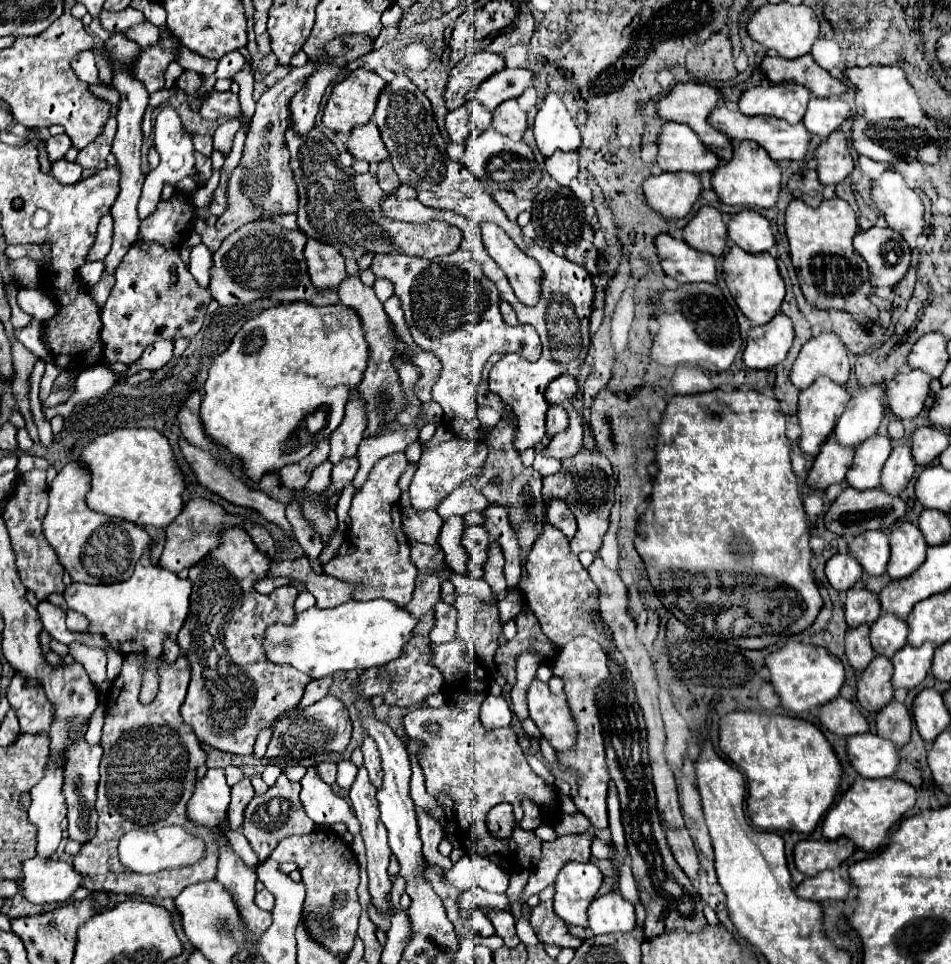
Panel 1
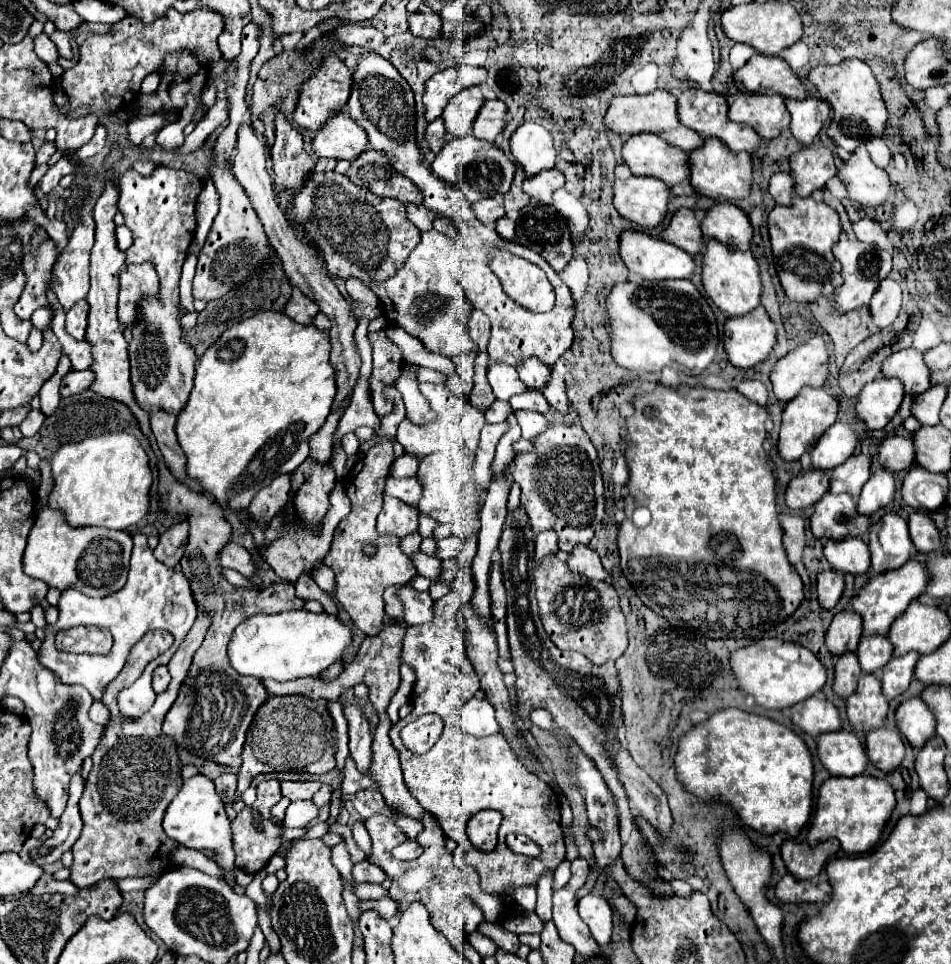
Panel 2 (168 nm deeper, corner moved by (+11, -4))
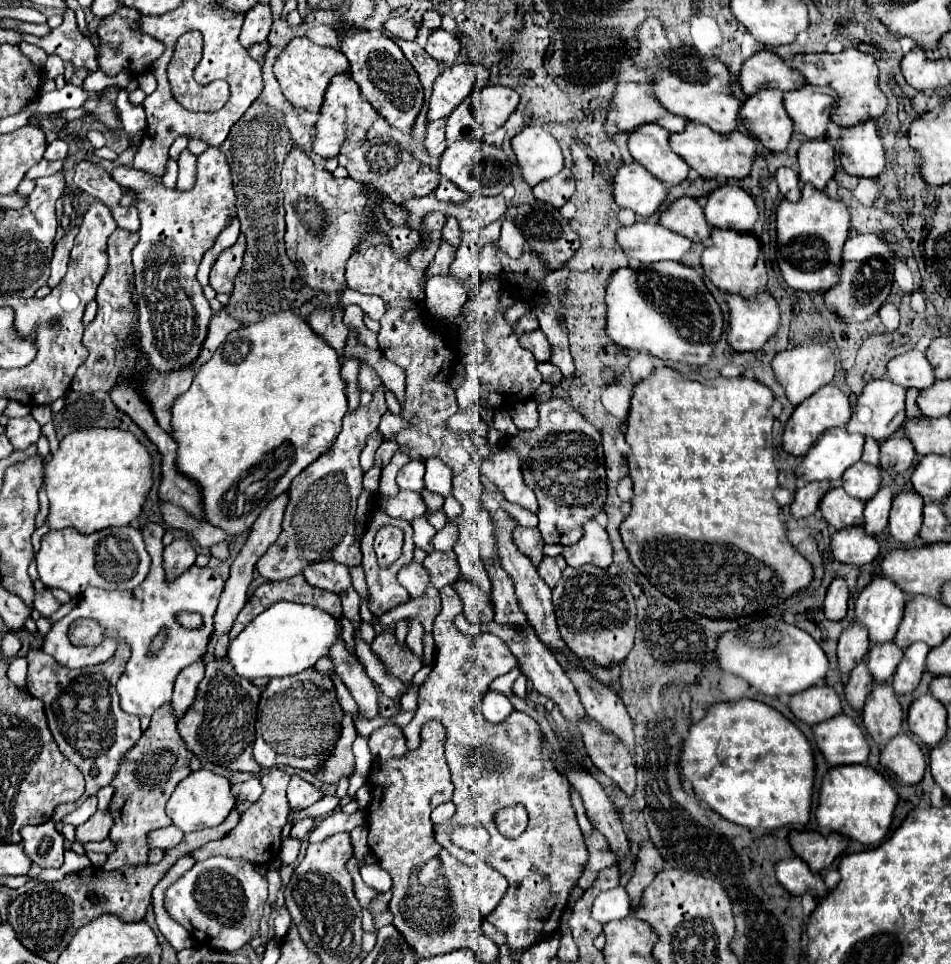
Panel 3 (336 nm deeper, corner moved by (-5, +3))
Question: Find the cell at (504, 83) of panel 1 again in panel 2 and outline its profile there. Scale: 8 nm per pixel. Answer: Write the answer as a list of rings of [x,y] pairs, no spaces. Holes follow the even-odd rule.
[[[470,87],[470,89],[458,93],[448,103],[448,107],[444,107],[444,113],[442,113],[444,127],[446,127],[444,139],[452,141],[458,137],[464,137],[472,129],[472,123],[478,115],[478,109],[482,107],[482,103],[484,103],[484,97],[480,93],[480,87]]]

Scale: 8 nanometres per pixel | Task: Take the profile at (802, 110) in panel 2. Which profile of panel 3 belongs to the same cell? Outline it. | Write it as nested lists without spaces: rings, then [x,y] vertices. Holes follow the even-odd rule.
[[[806,84],[800,90],[786,92],[784,106],[790,112],[794,126],[808,138],[820,138],[826,134],[830,112],[838,102],[838,94],[828,86]]]

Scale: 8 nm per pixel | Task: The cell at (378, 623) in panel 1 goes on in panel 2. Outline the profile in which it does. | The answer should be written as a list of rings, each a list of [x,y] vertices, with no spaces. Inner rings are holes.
[[[282,611],[260,613],[244,619],[230,639],[228,659],[232,667],[244,677],[290,681],[310,675],[320,675],[330,663],[342,659],[352,643],[352,629],[338,617],[328,613]]]

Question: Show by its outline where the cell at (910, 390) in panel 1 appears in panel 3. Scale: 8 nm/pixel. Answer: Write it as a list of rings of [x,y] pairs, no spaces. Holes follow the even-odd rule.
[[[888,378],[868,382],[864,392],[858,396],[856,406],[854,406],[852,418],[850,418],[848,426],[846,426],[848,432],[858,432],[858,434],[864,434],[864,436],[872,436],[878,442],[890,438],[906,420],[904,398],[906,398],[906,390],[902,386],[898,386],[898,384],[894,384]]]

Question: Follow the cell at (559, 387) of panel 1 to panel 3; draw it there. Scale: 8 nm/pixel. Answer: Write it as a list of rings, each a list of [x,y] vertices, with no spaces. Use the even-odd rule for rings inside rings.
[[[540,330],[526,332],[526,334],[522,334],[518,340],[520,340],[520,344],[522,344],[524,348],[528,348],[528,350],[534,354],[534,358],[536,358],[538,362],[550,362],[552,350],[550,350],[550,344],[548,344],[546,336],[544,336]]]

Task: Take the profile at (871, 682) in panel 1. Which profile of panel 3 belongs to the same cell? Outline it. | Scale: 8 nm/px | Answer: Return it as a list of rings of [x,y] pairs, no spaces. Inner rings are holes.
[[[880,682],[870,692],[862,710],[862,720],[868,734],[884,746],[902,728],[902,708],[890,682]]]

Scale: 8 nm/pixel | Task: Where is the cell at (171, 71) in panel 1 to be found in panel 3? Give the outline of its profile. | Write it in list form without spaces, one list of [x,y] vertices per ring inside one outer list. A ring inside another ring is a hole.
[[[152,72],[142,74],[142,76],[138,78],[138,86],[140,86],[146,94],[152,94],[152,92],[156,90],[156,78],[154,78],[154,74],[152,74]]]

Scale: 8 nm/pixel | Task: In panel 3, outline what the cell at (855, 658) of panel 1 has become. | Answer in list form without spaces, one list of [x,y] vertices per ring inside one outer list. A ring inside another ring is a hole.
[[[866,658],[850,672],[850,680],[846,684],[846,700],[852,708],[862,710],[866,696],[872,692],[872,688],[876,686],[874,676],[870,674],[868,666],[866,666]]]

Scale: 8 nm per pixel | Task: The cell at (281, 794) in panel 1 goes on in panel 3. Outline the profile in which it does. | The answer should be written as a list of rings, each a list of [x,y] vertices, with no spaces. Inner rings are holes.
[[[272,768],[272,770],[268,770],[268,772],[262,774],[260,782],[264,786],[264,794],[260,796],[260,800],[254,802],[252,808],[248,808],[246,812],[242,812],[236,830],[232,830],[228,836],[220,838],[220,840],[214,840],[210,844],[200,846],[194,852],[194,858],[198,862],[212,856],[242,858],[242,860],[246,860],[250,864],[258,864],[258,866],[264,866],[264,864],[270,864],[270,862],[278,860],[280,842],[282,842],[282,828],[284,828],[288,812],[290,812],[288,798],[286,798],[286,788],[288,788],[288,782],[290,782],[290,774],[286,770]]]

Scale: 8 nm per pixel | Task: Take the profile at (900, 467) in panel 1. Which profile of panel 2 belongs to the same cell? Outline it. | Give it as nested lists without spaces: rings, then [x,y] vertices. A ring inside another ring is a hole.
[[[878,469],[864,485],[860,499],[858,499],[858,511],[866,517],[872,517],[878,509],[886,507],[894,499],[894,479],[892,473],[886,469]]]

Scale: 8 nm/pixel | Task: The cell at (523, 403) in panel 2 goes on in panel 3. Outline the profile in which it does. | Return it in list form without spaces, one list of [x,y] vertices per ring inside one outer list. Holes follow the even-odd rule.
[[[548,362],[546,364],[538,364],[538,370],[540,370],[544,382],[550,382],[552,386],[558,386],[562,382],[562,374],[558,372],[558,368],[554,364],[548,364]]]

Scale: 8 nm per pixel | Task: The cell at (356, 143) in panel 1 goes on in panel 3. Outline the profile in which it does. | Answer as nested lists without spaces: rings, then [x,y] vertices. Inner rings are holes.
[[[336,76],[336,80],[332,80],[328,86],[328,96],[324,96],[324,112],[320,112],[320,120],[316,122],[314,152],[322,158],[336,158],[342,150],[348,148],[348,142],[366,140],[368,128],[378,118],[378,112],[360,94],[356,82],[352,82],[350,76]]]

